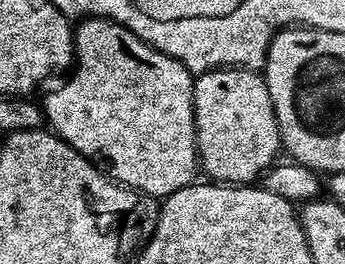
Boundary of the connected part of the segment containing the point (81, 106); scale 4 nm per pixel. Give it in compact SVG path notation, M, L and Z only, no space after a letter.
M109 18L83 19L75 27L74 41L76 52L69 78L42 98L44 117L56 137L100 167L109 178L150 198L163 200L193 185L198 175L196 117L192 107L194 75L181 62L154 49L130 32L130 28Z

